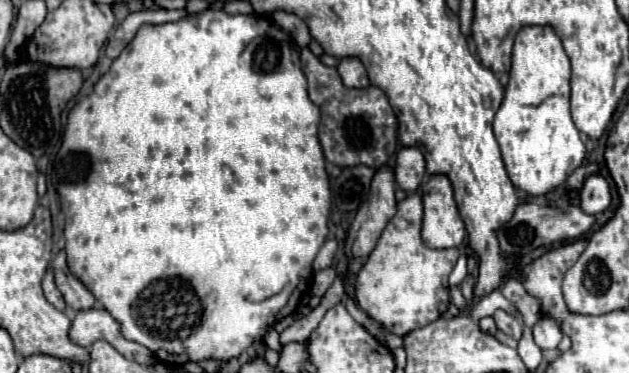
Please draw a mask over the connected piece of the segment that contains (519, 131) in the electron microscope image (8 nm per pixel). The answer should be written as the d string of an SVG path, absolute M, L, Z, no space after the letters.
M525 26L517 34L509 84L493 130L513 186L529 196L553 194L585 160L585 144L569 112L569 76L571 64L553 28Z

